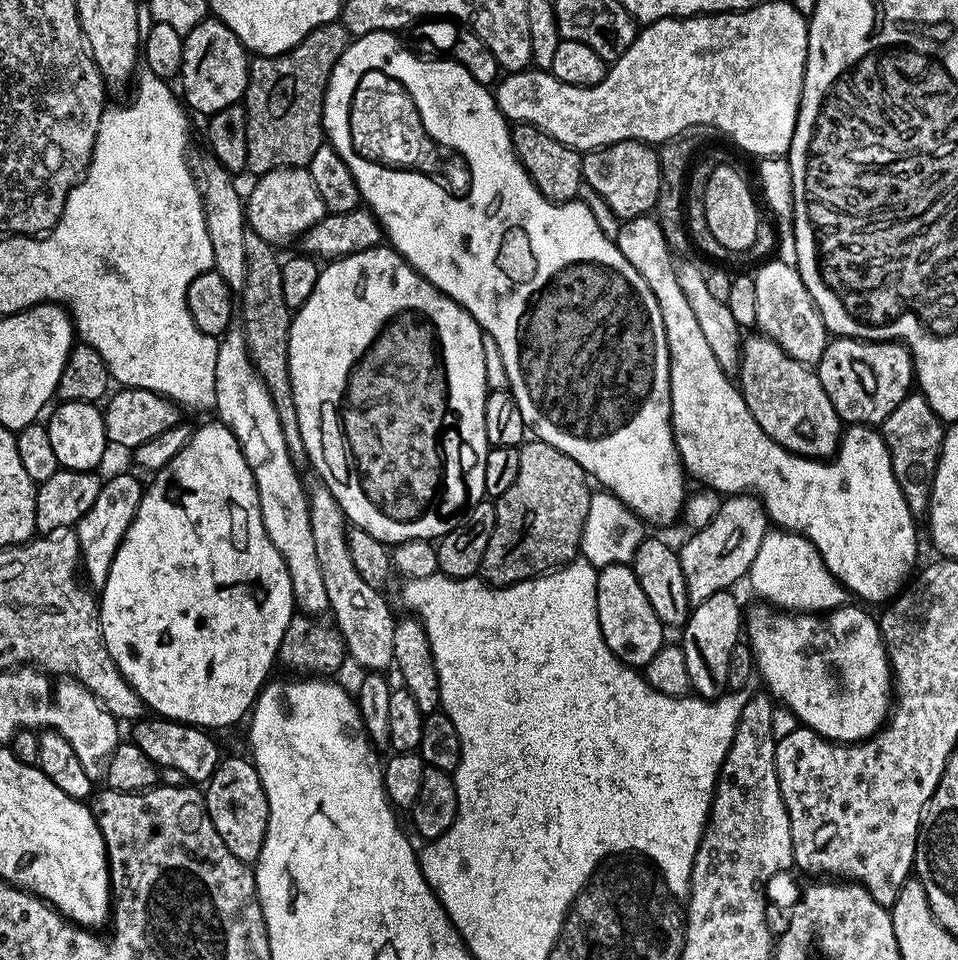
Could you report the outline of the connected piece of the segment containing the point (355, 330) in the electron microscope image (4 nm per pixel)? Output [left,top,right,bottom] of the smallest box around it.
[290,246,490,546]

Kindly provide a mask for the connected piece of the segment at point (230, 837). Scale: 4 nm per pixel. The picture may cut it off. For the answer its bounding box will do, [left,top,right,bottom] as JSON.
[204,755,268,865]

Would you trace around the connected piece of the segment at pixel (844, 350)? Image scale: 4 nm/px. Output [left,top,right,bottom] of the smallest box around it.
[814,339,914,426]

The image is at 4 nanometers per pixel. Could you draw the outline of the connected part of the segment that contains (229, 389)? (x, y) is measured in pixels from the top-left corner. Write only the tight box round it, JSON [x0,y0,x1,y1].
[216,327,328,618]

